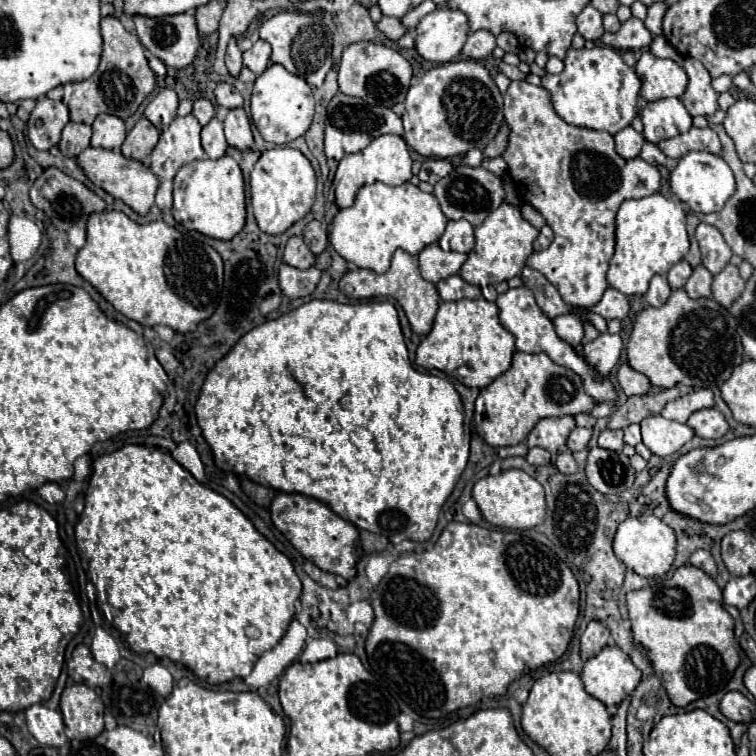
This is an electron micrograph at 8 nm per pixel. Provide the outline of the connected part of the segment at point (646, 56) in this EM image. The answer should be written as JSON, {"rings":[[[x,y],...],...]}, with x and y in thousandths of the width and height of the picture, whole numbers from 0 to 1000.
{"rings":[[[853,67],[840,89],[848,104],[845,126],[853,134],[869,134],[880,128],[901,128],[909,115],[906,91],[890,78],[872,78],[861,67]]]}

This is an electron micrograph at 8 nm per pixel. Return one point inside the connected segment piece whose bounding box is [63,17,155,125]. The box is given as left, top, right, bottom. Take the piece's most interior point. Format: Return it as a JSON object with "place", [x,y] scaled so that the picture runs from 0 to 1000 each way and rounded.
{"place":[164,104]}

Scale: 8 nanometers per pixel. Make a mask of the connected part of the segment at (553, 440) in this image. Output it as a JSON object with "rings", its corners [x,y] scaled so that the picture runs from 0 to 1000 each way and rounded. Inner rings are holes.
{"rings":[[[721,552],[702,567],[697,591],[718,591],[726,599],[737,599],[747,589],[755,567],[761,567],[758,552]]]}

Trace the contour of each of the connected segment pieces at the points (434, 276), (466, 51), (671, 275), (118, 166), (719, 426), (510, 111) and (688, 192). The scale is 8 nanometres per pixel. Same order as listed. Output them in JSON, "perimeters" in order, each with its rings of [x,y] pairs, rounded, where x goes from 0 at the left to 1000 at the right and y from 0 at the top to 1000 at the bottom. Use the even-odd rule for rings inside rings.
{"perimeters":[[[[578,321],[565,324],[554,335],[554,356],[557,366],[570,374],[581,374],[583,369],[607,361],[610,351],[615,348],[618,337],[604,332],[586,332]]],[[[628,41],[628,44],[620,44],[618,46],[618,57],[610,67],[610,73],[615,78],[642,78],[642,75],[649,75],[652,65],[655,65],[655,46],[647,44],[647,41]]],[[[909,345],[893,348],[893,351],[885,356],[885,361],[882,361],[885,380],[888,380],[888,382],[901,382],[901,380],[906,380],[914,358],[917,358],[917,356],[914,356],[914,351],[911,351]]],[[[115,194],[104,208],[102,208],[104,218],[110,221],[112,231],[118,234],[120,242],[126,242],[128,247],[139,250],[144,258],[149,258],[152,263],[160,263],[163,269],[168,269],[179,282],[184,284],[194,284],[197,276],[205,269],[205,255],[210,250],[210,237],[197,226],[197,221],[192,221],[189,216],[179,213],[179,210],[168,210],[163,208],[157,200],[144,200],[144,197],[123,197]]],[[[927,541],[919,544],[911,554],[909,562],[930,581],[951,581],[964,570],[964,562],[959,552],[948,541]]],[[[676,107],[668,123],[668,160],[673,165],[673,192],[665,202],[671,213],[673,231],[687,245],[692,263],[705,271],[731,303],[731,321],[710,335],[702,335],[697,353],[710,356],[724,366],[729,377],[737,380],[745,398],[758,406],[787,403],[803,382],[803,353],[813,327],[813,282],[827,263],[848,263],[864,258],[874,250],[874,229],[866,218],[851,213],[848,208],[824,210],[813,200],[811,179],[803,173],[784,173],[776,168],[761,168],[747,163],[729,142],[726,123],[718,115]]],[[[914,200],[903,205],[896,221],[888,226],[888,250],[906,271],[911,271],[917,282],[946,282],[954,279],[962,263],[970,258],[972,234],[956,208],[938,200]]]]}

